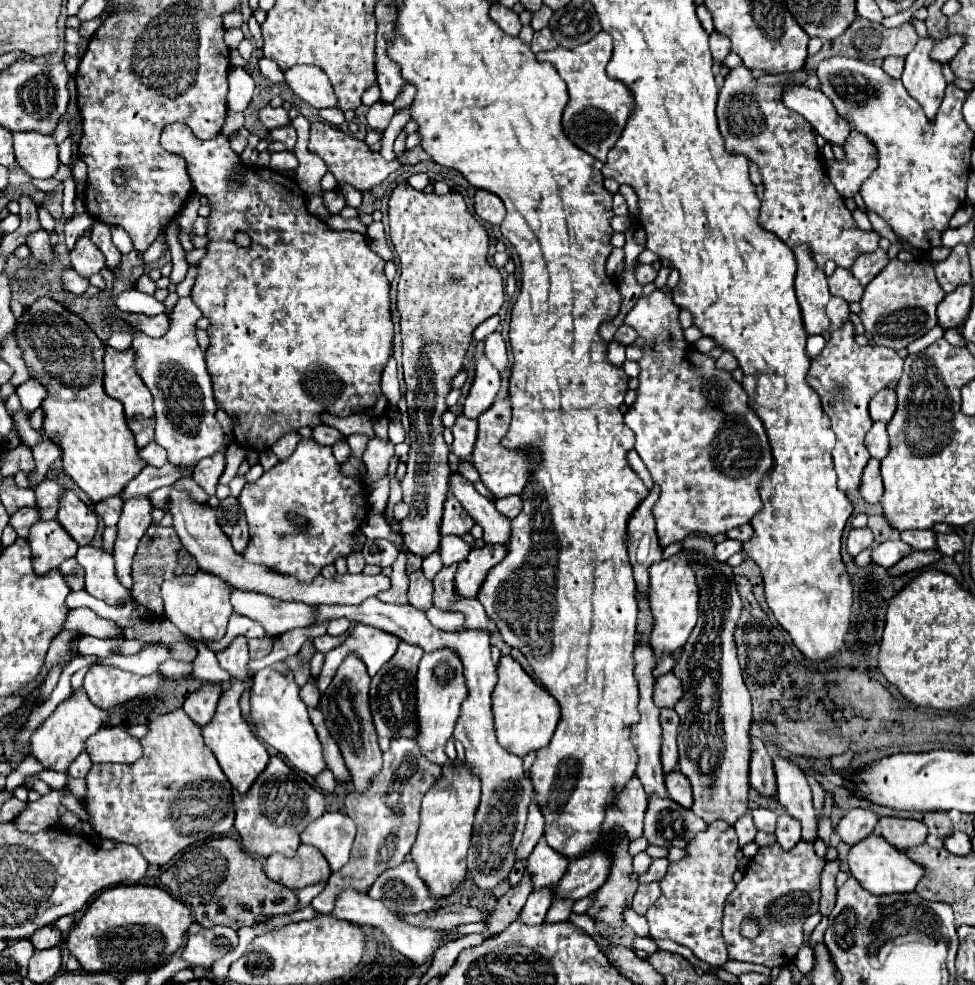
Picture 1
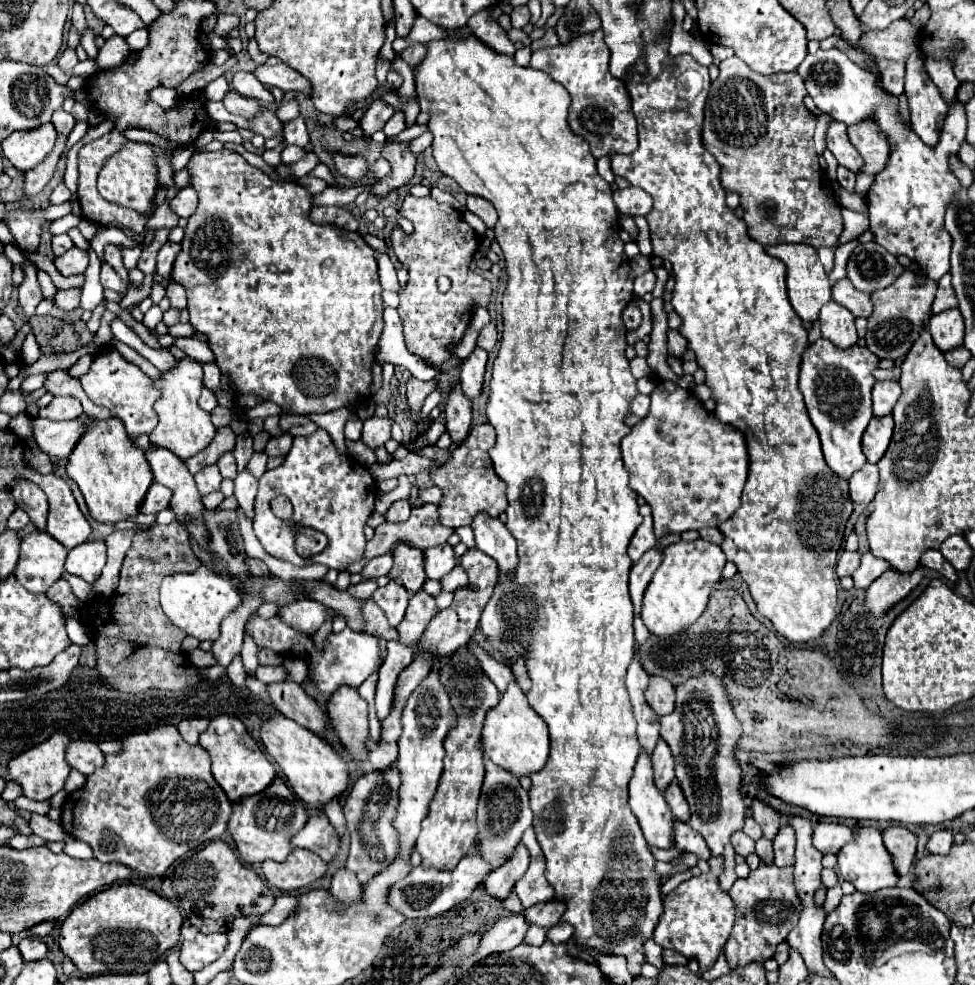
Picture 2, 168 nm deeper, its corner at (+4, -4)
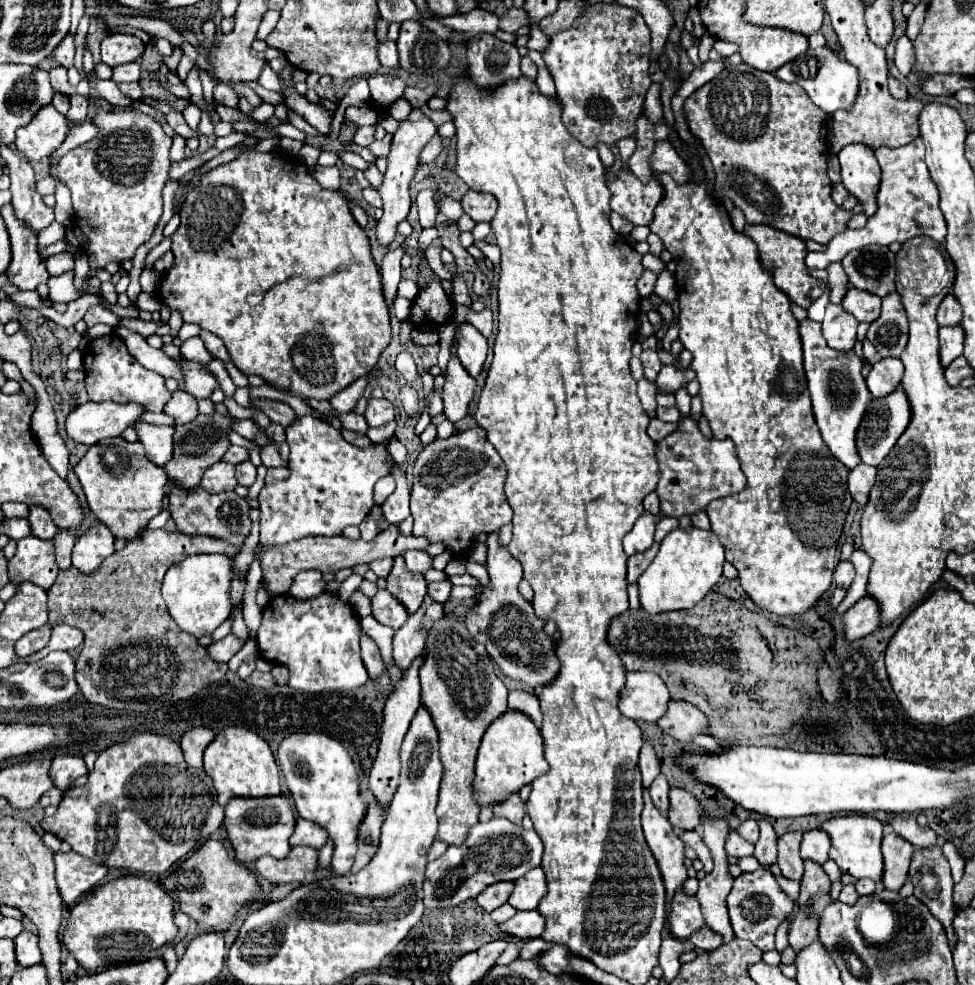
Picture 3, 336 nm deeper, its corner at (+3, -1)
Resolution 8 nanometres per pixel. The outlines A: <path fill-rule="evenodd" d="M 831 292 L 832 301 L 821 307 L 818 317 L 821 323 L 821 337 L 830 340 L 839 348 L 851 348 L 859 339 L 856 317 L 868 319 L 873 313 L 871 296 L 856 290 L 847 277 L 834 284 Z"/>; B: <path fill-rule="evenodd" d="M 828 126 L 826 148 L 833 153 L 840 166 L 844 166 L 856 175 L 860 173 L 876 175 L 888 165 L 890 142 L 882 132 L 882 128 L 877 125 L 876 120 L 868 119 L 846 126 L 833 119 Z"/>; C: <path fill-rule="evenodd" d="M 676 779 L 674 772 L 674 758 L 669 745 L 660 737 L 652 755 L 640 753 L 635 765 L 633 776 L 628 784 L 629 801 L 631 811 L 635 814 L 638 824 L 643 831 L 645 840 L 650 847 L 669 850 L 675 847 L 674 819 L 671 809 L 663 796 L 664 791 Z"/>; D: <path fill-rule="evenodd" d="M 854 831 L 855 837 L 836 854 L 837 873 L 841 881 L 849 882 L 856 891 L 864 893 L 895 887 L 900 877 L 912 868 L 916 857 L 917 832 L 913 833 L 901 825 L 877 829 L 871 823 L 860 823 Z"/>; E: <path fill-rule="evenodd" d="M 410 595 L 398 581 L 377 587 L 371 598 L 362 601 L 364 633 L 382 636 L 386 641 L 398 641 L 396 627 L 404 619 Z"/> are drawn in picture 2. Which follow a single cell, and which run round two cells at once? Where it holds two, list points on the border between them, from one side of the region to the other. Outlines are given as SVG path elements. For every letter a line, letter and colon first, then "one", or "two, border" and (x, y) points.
A: two, border (832, 301), (840, 303), (855, 317)
B: two, border (847, 126), (845, 130), (848, 141), (865, 162), (861, 169), (862, 172)
C: two, border (651, 755), (652, 780), (663, 791)
D: two, border (882, 829), (881, 838), (884, 847), (889, 853), (894, 871), (900, 876)
E: two, border (372, 597), (386, 617), (387, 622), (395, 628)

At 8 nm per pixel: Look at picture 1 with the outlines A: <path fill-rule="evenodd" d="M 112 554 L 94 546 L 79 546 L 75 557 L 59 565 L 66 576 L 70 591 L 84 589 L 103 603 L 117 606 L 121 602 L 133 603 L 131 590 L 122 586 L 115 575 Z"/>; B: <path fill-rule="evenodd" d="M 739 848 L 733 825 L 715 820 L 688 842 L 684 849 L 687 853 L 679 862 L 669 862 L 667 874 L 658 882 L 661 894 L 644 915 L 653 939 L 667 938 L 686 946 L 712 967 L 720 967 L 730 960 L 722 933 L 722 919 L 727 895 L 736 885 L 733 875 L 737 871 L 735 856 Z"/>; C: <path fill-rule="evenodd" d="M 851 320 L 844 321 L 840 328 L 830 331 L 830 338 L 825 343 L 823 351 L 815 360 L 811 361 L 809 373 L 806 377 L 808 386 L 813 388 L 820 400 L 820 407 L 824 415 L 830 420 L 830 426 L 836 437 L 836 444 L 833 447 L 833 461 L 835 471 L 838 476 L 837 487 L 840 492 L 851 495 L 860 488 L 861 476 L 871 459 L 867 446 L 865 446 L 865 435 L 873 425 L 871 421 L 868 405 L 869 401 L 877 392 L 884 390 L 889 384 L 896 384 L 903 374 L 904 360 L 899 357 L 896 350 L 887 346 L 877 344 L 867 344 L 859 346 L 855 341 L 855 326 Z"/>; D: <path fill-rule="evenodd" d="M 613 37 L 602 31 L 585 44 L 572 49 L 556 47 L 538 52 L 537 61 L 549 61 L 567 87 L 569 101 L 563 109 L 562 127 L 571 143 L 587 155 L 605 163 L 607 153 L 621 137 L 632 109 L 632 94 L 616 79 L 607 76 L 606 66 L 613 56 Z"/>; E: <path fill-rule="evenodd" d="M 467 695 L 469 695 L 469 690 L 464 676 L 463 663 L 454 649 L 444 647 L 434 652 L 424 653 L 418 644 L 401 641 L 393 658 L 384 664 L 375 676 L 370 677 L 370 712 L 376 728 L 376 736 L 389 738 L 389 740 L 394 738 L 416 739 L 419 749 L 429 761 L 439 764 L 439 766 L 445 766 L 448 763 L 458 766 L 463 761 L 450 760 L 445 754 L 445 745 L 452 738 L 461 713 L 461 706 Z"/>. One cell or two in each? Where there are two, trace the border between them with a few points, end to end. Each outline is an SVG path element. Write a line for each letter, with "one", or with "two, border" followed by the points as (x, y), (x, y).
A: two, border (75, 557), (83, 571), (84, 588)
B: one
C: one
D: one
E: two, border (424, 653), (418, 662), (415, 675), (415, 707), (418, 722), (417, 739)

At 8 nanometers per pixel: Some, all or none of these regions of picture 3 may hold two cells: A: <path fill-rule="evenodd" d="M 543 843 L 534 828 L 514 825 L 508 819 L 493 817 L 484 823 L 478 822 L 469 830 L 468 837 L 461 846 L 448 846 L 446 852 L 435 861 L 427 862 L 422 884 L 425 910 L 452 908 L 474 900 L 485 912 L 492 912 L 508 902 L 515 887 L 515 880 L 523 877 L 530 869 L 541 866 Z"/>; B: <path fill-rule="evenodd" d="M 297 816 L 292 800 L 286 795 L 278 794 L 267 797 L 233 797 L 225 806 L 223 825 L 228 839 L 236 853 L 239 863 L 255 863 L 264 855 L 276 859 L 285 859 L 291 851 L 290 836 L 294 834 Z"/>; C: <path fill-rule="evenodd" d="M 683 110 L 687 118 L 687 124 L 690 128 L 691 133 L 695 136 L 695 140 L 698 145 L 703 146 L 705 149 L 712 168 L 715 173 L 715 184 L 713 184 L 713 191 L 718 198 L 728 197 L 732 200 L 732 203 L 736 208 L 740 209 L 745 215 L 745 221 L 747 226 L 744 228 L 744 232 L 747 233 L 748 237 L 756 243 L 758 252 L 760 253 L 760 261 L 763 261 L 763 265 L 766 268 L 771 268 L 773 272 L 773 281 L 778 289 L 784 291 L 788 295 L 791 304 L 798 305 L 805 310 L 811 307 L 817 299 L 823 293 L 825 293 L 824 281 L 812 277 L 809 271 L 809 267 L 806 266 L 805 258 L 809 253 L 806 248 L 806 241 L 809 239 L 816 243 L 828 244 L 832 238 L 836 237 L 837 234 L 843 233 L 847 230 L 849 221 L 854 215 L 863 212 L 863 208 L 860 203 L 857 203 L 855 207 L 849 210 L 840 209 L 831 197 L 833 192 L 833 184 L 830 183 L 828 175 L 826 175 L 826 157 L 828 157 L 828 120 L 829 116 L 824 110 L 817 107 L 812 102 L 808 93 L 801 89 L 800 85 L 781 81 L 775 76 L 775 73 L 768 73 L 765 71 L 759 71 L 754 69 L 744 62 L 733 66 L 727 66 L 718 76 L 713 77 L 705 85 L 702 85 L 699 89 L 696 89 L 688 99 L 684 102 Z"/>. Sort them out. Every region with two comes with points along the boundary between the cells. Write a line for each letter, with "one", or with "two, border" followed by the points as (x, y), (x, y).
A: two, border (514, 881), (499, 880), (484, 888), (472, 899)
B: one
C: two, border (747, 226), (767, 224), (780, 231), (797, 236), (804, 242)

